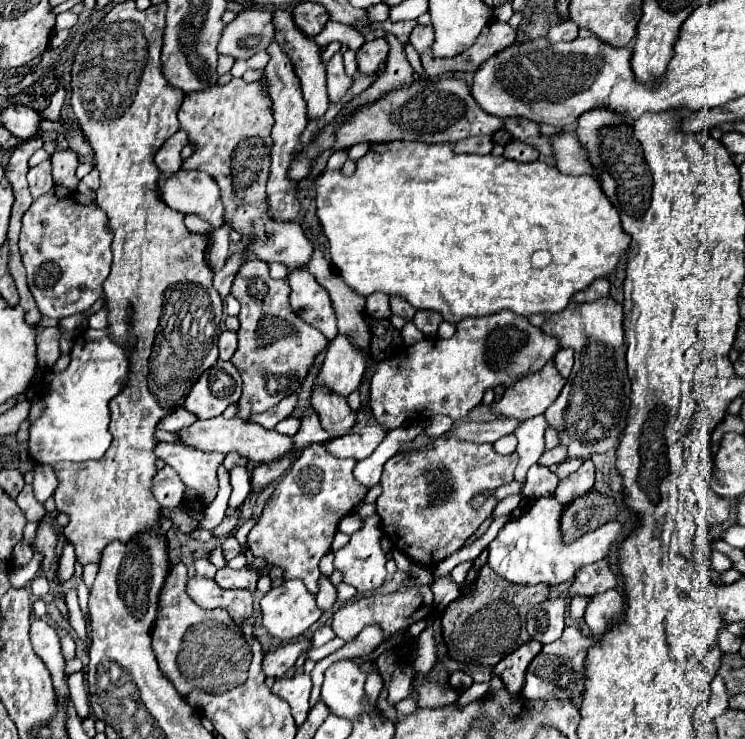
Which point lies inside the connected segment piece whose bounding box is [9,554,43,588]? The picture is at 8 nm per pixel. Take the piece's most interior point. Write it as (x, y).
(19, 576)

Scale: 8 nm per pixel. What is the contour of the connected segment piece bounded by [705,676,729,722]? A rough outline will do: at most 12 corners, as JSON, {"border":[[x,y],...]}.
{"border":[[721,676],[713,678],[711,700],[705,710],[709,722],[723,714],[729,696]]}

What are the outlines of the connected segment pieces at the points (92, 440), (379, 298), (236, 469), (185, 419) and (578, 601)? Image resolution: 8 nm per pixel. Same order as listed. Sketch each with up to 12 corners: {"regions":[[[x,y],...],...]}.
{"regions":[[[83,330],[43,376],[37,464],[101,458],[129,352]],[[371,294],[367,314],[377,320],[391,316],[389,296]],[[245,466],[231,468],[231,506],[247,498],[251,484]],[[177,408],[157,428],[167,432],[193,424],[197,416],[189,414],[185,408]],[[573,598],[571,614],[573,620],[583,618],[585,604],[589,598]]]}

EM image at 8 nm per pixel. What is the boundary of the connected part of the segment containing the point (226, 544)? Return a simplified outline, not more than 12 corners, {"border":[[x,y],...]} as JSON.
{"border":[[235,536],[223,540],[225,560],[239,554],[239,542]]}

